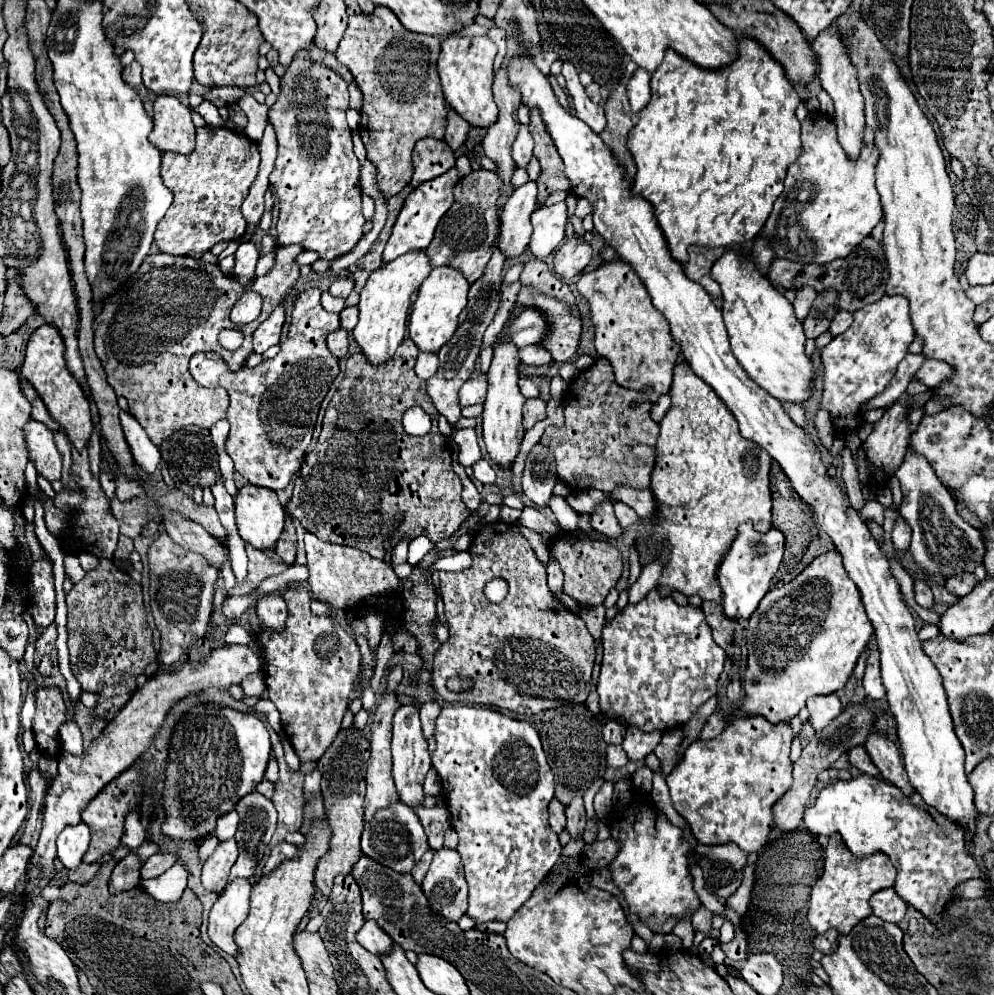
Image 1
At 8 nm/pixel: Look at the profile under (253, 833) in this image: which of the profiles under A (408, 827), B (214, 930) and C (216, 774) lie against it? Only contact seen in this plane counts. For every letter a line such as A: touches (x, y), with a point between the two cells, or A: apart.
A: apart
B: touches (239, 877)
C: touches (243, 797)

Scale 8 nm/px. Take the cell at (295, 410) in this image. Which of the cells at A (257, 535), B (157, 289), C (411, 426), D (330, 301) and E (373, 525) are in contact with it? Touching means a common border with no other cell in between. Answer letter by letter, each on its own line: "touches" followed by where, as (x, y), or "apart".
A: touches (262, 487)
B: touches (214, 386)
C: apart
D: touches (326, 309)
E: touches (301, 465)

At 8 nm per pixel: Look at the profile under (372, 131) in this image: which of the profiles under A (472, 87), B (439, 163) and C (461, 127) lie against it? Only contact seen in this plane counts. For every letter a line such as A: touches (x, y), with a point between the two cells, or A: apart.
A: touches (438, 77)
B: touches (414, 149)
C: touches (446, 124)

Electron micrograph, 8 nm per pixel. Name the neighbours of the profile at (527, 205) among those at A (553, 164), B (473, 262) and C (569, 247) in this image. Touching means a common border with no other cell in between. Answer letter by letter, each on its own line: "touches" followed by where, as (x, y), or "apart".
A: touches (536, 192)
B: touches (498, 224)
C: apart

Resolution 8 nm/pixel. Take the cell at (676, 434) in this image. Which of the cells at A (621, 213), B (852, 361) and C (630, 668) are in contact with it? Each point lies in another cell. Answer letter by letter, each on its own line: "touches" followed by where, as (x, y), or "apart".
A: touches (728, 408)
B: apart
C: touches (660, 595)

